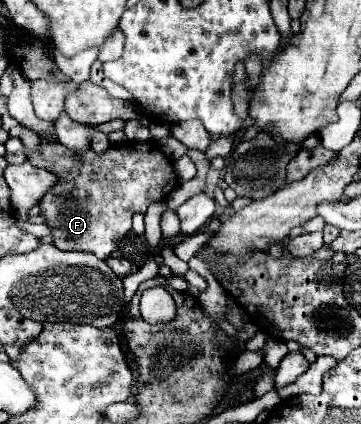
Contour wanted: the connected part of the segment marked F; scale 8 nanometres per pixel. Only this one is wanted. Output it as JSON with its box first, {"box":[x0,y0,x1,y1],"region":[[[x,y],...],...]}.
{"box":[26,140,176,258],"region":[[[40,140],[38,150],[28,150],[26,154],[30,164],[42,166],[58,176],[58,182],[42,196],[38,206],[42,210],[40,216],[46,220],[46,226],[50,228],[52,244],[60,250],[86,250],[94,252],[98,258],[110,256],[120,248],[124,236],[130,232],[132,214],[144,214],[150,204],[160,202],[176,188],[176,174],[172,162],[168,160],[166,164],[166,156],[152,142],[122,142],[116,146],[110,144],[106,152],[98,154],[92,148],[76,152],[54,140]]]}

